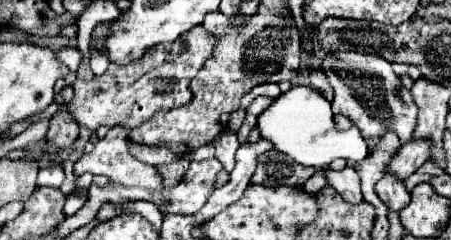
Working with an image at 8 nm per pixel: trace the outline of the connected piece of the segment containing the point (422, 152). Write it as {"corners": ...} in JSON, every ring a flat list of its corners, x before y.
{"corners":[[410,141,410,143,404,143,400,147,400,151,392,157,392,161,388,163,386,167,386,173,392,173,396,175,398,179,406,179,410,177,424,161,428,161,428,147,430,143,428,141]]}

